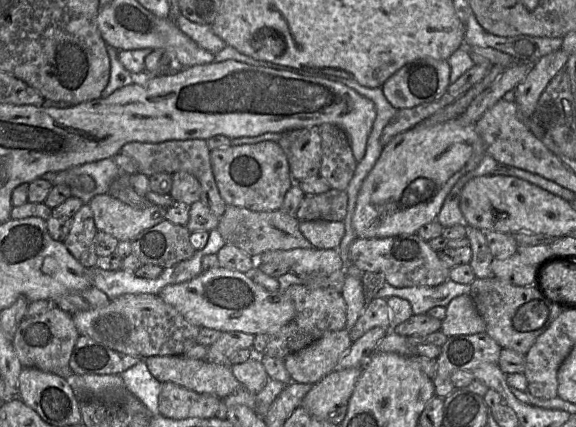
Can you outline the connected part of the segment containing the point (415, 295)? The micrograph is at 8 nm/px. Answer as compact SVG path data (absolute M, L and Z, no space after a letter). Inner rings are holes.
M448 279L446 282L429 287L415 286L406 288L396 288L389 283L377 292L375 297L387 299L392 296L407 300L415 315L426 314L429 309L436 306L446 307L456 296L469 294L470 285L461 284Z

